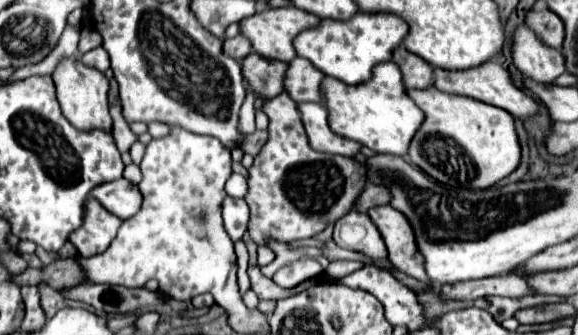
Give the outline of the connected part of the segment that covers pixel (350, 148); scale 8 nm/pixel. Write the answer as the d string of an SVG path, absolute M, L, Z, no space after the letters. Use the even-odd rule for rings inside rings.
M302 102L298 104L298 112L302 116L310 146L320 150L320 152L328 152L328 154L340 154L340 156L354 156L360 150L360 144L338 136L336 132L332 132L332 128L328 126L328 110L326 106L318 104L318 102Z

